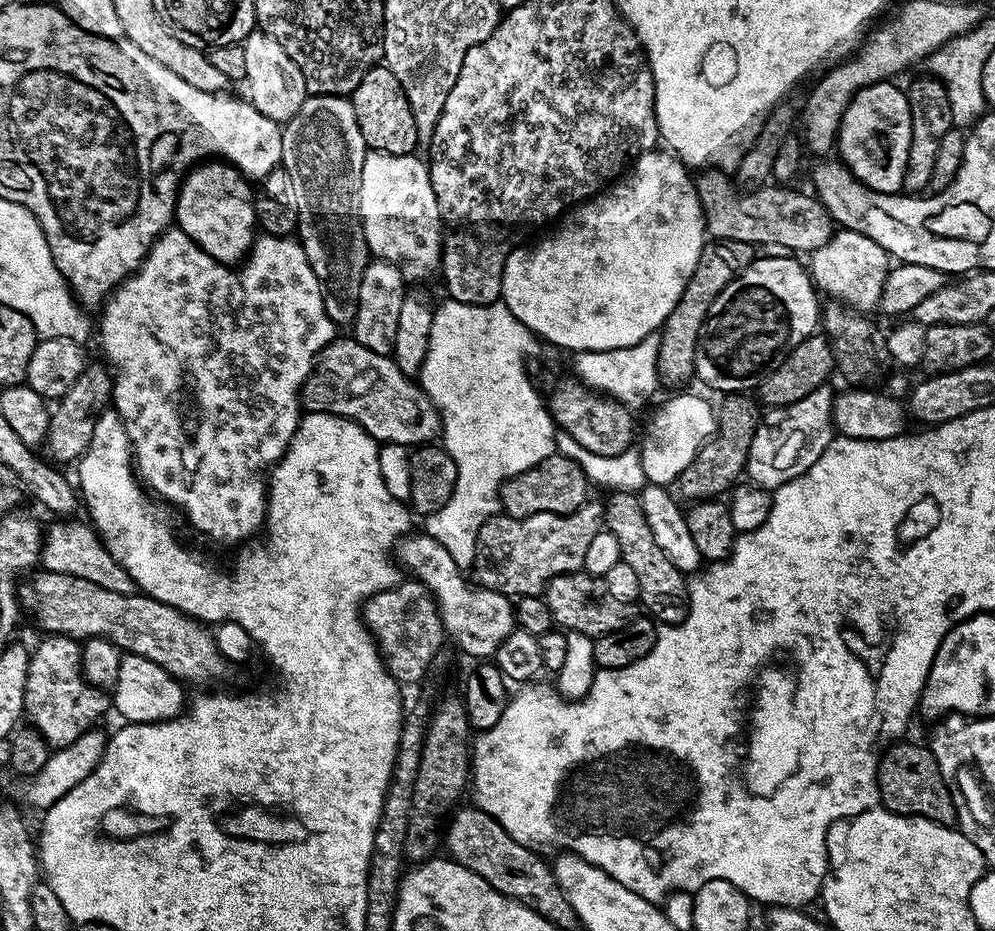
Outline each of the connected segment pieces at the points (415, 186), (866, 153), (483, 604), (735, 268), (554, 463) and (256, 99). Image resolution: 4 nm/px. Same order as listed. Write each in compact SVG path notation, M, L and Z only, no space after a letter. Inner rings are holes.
M369 151L362 162L362 186L360 187L360 221L364 227L364 237L368 251L377 260L394 264L404 275L405 281L428 280L437 275L442 264L444 226L440 222L438 198L430 182L427 163L419 160L419 155L395 156L385 152Z
M881 82L872 85L866 85L864 88L858 89L858 91L852 96L852 100L845 108L845 112L842 114L841 124L839 132L835 136L835 147L839 150L839 159L847 168L854 173L860 181L867 186L867 188L873 188L875 192L891 192L893 194L899 193L904 187L904 175L906 174L906 162L908 161L908 155L910 154L910 106L908 105L908 98L903 87L895 88L895 83Z
M409 534L403 537L394 549L394 556L405 569L408 567L412 571L409 573L421 584L427 586L429 592L431 592L436 600L436 607L440 610L440 618L444 623L447 639L449 641L453 640L468 656L480 656L476 658L495 657L498 646L502 646L502 642L506 642L506 638L512 632L512 629L517 627L513 601L503 592L473 586L471 583L468 585L459 571L450 570L450 561L446 550L430 535L420 534L420 536L415 536L415 534Z
M712 240L705 243L704 249L698 254L698 266L694 266L694 270L682 290L682 298L678 298L674 310L670 310L670 314L658 332L660 345L657 354L657 374L664 384L684 384L688 379L693 379L696 371L696 343L710 306L714 302L714 298L718 298L718 294L722 294L722 290L726 290L726 286L730 286L730 282L734 282L752 265L754 259L752 252L754 252L753 245L737 240Z
M559 454L542 458L530 470L509 476L500 487L500 507L503 515L514 518L530 518L530 514L562 514L569 516L589 503L590 481L582 466Z
M259 30L250 33L244 39L243 46L246 54L247 99L258 111L266 114L266 118L277 122L294 118L294 114L310 95L302 78L302 70L298 70L294 58L290 58L290 54L286 54L286 50L282 50L282 46L278 46L278 42L270 38L270 34Z

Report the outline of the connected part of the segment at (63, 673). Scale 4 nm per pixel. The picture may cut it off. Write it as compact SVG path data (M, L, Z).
M71 636L43 637L45 640L31 649L24 691L24 716L37 728L49 749L70 746L82 733L89 731L99 716L110 712L110 696L105 689L90 686L80 669L81 641Z

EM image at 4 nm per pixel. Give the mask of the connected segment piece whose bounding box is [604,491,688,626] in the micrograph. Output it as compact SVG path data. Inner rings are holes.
M613 491L609 496L612 497L606 500L604 524L607 531L617 538L622 559L632 567L634 574L638 574L639 603L645 604L661 625L679 624L688 614L688 580L685 573L680 572L658 546L643 514L639 495L635 491Z

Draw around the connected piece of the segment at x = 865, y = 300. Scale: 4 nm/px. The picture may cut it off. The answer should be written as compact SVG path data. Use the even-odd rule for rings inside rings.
M847 230L837 231L818 251L811 253L810 275L812 283L825 297L833 301L847 304L849 308L861 314L871 313L871 308L875 309L879 305L884 290L884 283L890 271L890 257L878 242L874 242L866 234L858 234Z

